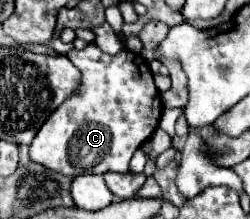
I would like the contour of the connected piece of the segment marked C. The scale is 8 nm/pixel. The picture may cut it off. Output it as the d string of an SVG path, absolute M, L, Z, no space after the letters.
M94 42L88 44L84 50L72 48L66 56L80 70L80 86L42 124L30 144L30 158L68 178L76 178L80 174L104 174L108 170L126 172L132 154L154 134L164 110L148 62L144 58L138 58L140 54L126 50L120 50L114 56L104 54Z

